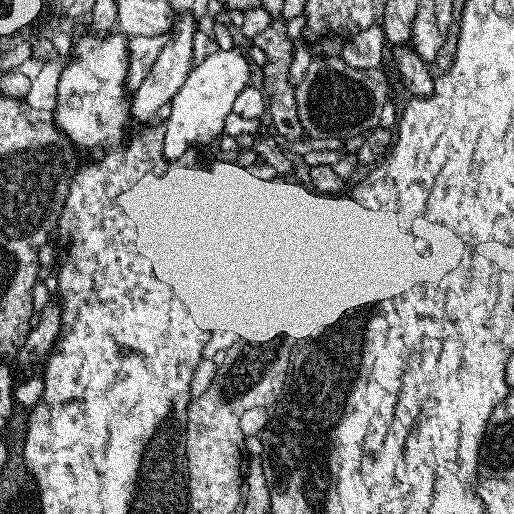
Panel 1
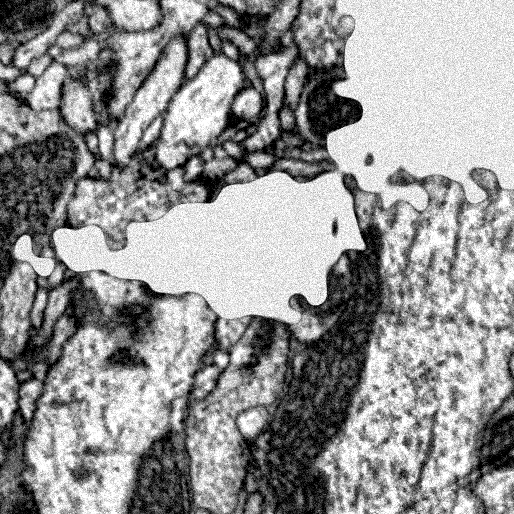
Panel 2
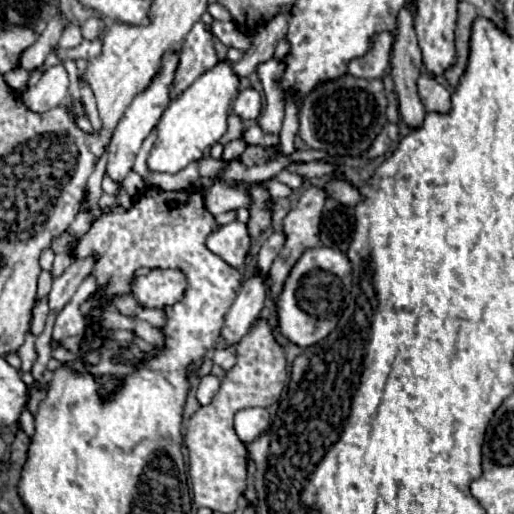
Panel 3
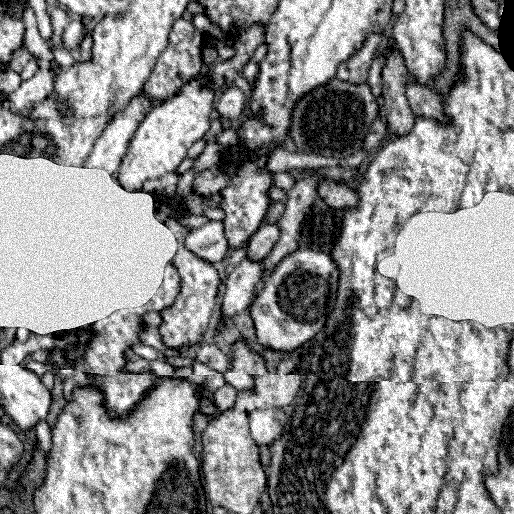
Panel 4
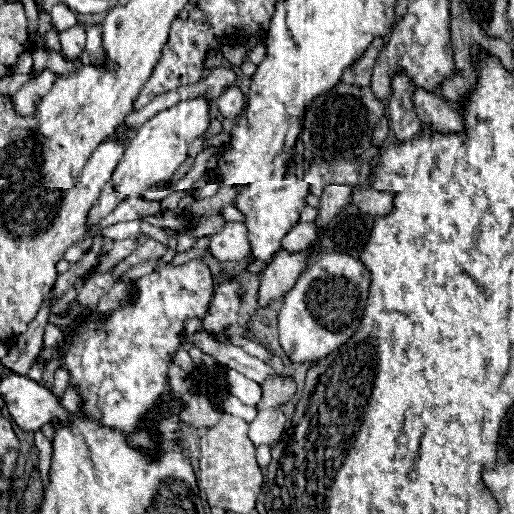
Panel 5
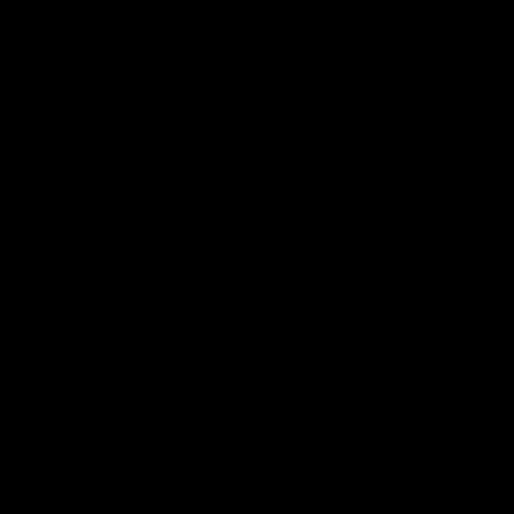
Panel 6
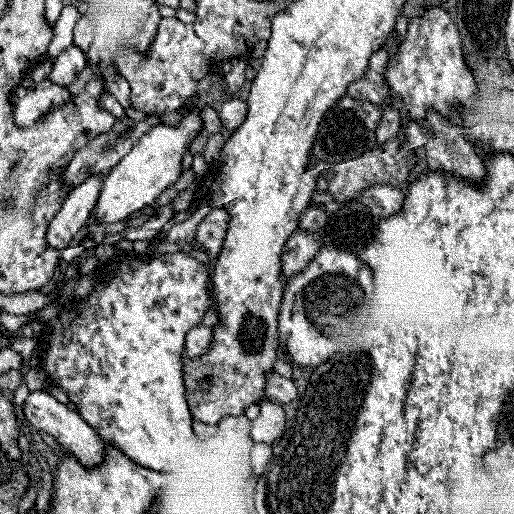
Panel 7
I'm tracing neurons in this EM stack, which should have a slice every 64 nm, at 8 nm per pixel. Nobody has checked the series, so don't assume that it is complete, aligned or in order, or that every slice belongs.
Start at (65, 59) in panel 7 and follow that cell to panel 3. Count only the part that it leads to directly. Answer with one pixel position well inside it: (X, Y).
(92, 30)

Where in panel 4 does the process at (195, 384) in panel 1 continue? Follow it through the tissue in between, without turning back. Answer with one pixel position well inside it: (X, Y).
(225, 399)

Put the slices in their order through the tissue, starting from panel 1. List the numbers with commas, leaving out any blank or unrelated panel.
1, 2, 3, 4, 5, 7

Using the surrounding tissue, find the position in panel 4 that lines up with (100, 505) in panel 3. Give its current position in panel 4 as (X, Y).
(115, 506)

